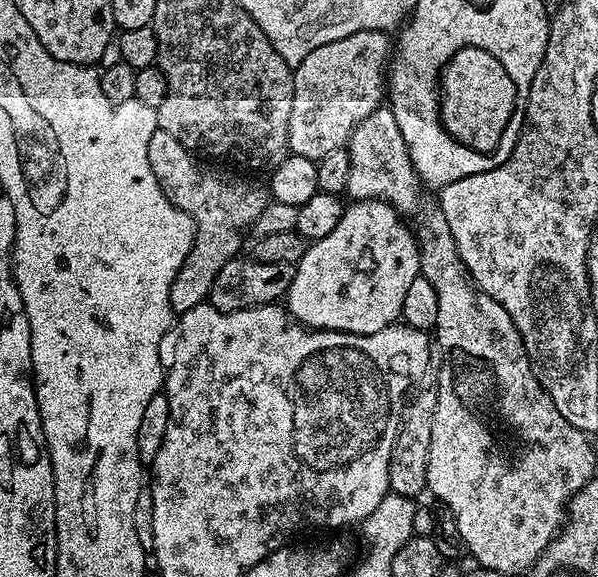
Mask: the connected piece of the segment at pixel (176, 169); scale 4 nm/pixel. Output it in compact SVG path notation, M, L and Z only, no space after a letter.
M161 130L154 132L152 142L148 142L148 162L152 162L152 174L156 174L160 190L164 190L168 199L184 210L194 223L194 245L170 287L170 309L181 314L197 304L207 303L216 274L220 274L223 266L239 255L242 235L249 233L256 218L260 218L260 210L264 210L268 202L268 188L265 183L249 180L254 179L249 175L233 176L230 172L213 168L218 166L203 162L183 144L176 142L172 134Z

